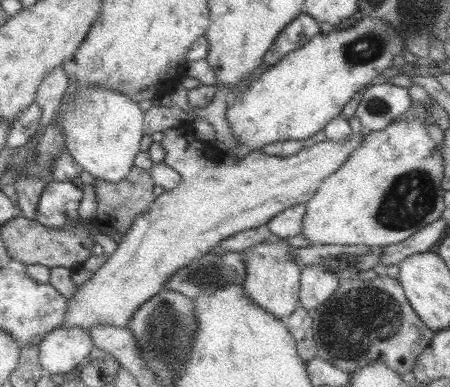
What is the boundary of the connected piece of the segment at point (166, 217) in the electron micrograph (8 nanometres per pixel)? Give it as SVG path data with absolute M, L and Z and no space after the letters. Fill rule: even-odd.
M176 127L168 128L162 132L159 144L164 152L161 162L174 170L180 178L180 183L171 190L154 196L146 210L134 218L130 229L123 234L116 250L107 255L106 261L93 272L88 280L78 285L72 298L67 299L64 317L57 328L82 328L90 330L92 326L124 326L134 311L153 294L161 291L164 282L186 262L207 254L210 248L217 246L231 234L241 230L255 229L265 225L274 215L285 208L305 203L317 190L320 182L337 170L352 150L370 131L360 130L357 134L350 134L342 143L324 140L310 147L303 147L296 155L286 158L267 156L259 151L248 152L241 157L228 157L213 162L206 160L199 150L188 146L184 136L178 133Z

